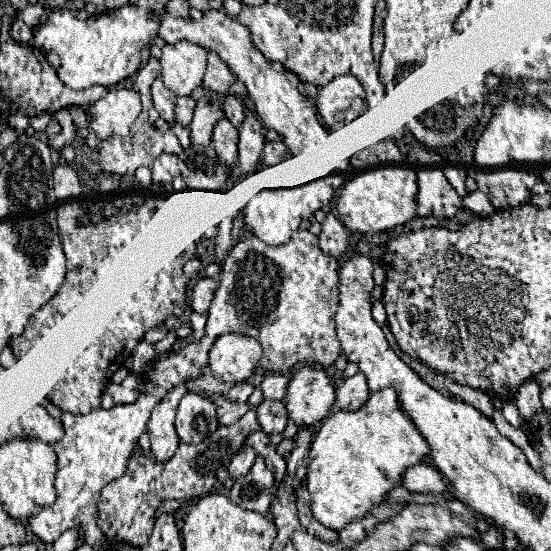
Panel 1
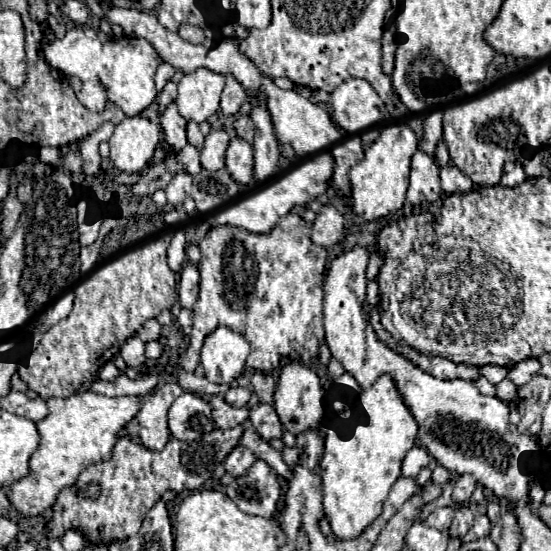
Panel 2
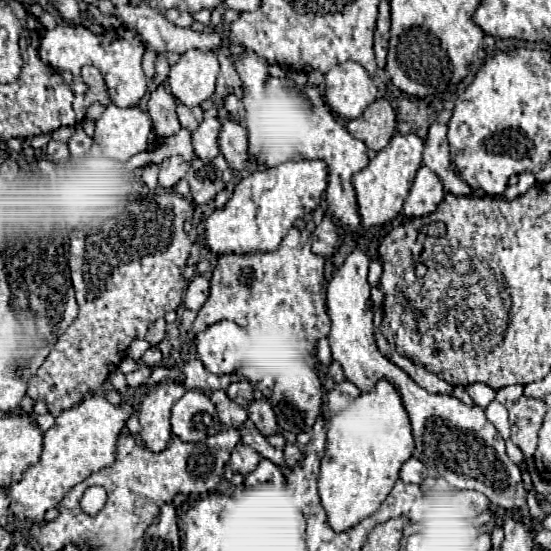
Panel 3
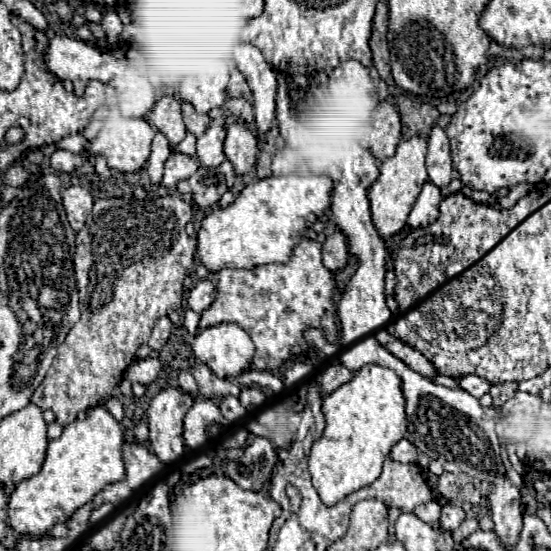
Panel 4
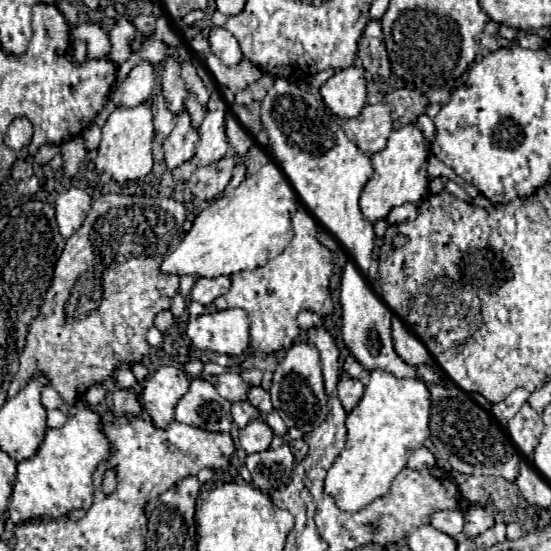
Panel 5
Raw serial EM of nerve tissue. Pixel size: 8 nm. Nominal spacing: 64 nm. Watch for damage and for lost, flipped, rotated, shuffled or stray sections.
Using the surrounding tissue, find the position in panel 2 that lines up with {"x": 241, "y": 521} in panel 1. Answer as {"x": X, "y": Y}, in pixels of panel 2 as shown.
{"x": 240, "y": 522}

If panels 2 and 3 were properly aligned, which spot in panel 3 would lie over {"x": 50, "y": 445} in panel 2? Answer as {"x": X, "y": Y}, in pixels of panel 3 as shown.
{"x": 52, "y": 454}

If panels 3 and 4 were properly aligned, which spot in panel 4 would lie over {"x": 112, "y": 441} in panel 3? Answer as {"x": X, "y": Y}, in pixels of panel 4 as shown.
{"x": 122, "y": 455}

